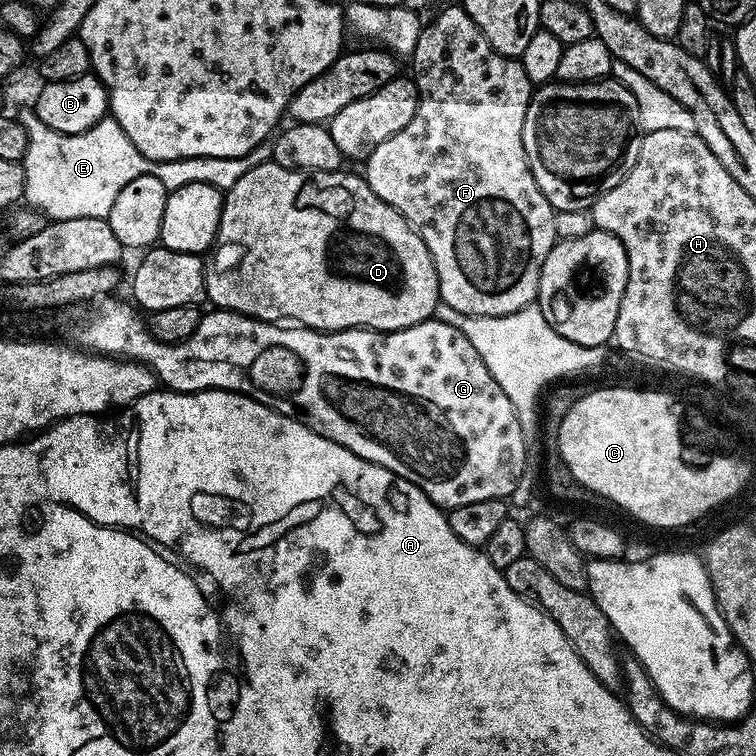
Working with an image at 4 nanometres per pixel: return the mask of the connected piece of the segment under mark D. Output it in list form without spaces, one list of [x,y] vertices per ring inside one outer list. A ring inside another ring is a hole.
[[[271,162],[246,170],[246,174],[242,174],[242,178],[238,178],[238,182],[234,182],[234,186],[223,193],[224,205],[216,231],[216,242],[210,249],[204,270],[204,294],[207,303],[210,302],[212,304],[209,305],[225,312],[240,312],[244,316],[252,316],[255,320],[295,322],[305,328],[316,328],[319,332],[337,332],[347,328],[371,328],[374,332],[382,333],[397,332],[421,324],[423,320],[433,319],[441,298],[438,274],[430,258],[430,250],[426,250],[426,242],[422,242],[420,235],[408,225],[402,214],[398,214],[398,210],[382,202],[382,198],[378,198],[378,194],[370,190],[363,175],[351,176],[344,171],[295,172]]]

